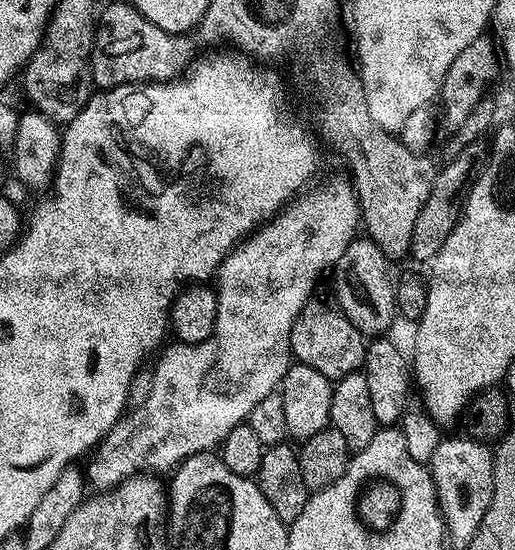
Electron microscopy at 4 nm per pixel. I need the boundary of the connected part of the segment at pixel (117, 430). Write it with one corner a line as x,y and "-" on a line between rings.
347,178
336,179
317,191
311,191
297,195
279,215
257,226
224,258
214,283
216,320
212,335
201,343
177,342
176,347
163,350
156,368
150,371
152,383
144,405
121,415
91,452
92,461
86,466
89,488
96,487
92,489
100,493
110,491
132,475
168,473
191,455
219,448
226,433
245,422
250,409
284,382
284,375
293,362
290,333
294,329
294,321
313,298
312,290
320,274
333,270
346,247
357,238
362,223
360,201
355,186

